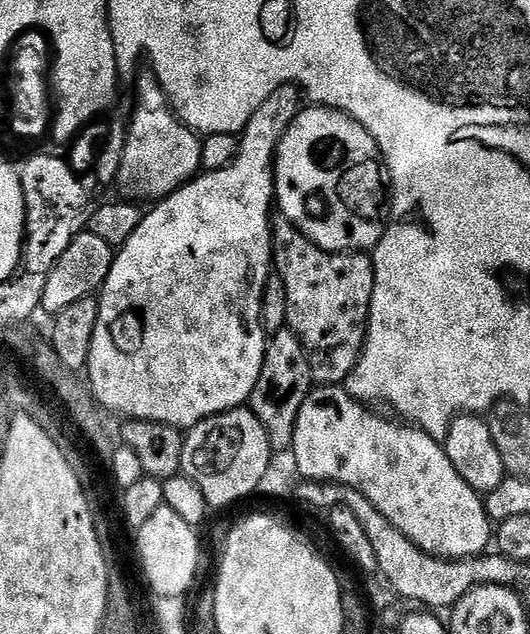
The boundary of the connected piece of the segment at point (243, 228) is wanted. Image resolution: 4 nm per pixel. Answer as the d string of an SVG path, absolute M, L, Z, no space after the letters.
M284 84L251 114L244 132L240 133L241 145L237 157L225 168L214 172L202 171L189 183L175 190L164 200L154 203L153 208L142 215L135 234L127 238L122 248L116 249L113 265L107 274L105 284L100 290L97 305L99 306L99 322L95 322L95 338L91 338L91 354L87 365L87 384L98 405L106 413L118 412L121 418L131 420L147 420L151 424L166 424L178 430L194 428L209 416L218 416L220 412L230 412L232 408L248 405L250 396L255 390L255 382L259 382L259 370L263 370L267 333L261 321L265 287L273 268L273 221L275 216L275 189L273 186L273 166L277 163L277 147L287 134L291 122L301 112L303 93L295 84Z

